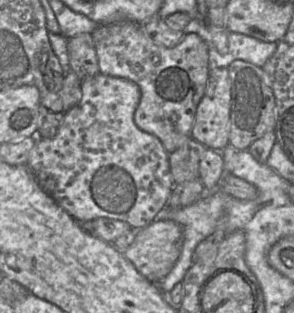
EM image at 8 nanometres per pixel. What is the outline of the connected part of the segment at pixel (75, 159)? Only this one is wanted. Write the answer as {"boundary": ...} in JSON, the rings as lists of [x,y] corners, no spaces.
{"boundary":[[[97,73],[93,77],[85,78],[82,81],[81,99],[66,113],[56,135],[53,138],[36,138],[35,146],[31,150],[28,159],[28,166],[40,187],[76,221],[93,221],[102,217],[110,218],[126,222],[130,225],[131,229],[138,231],[149,225],[161,215],[175,186],[170,171],[169,153],[156,136],[140,130],[134,123],[134,113],[141,97],[140,88],[136,83],[101,73]]]}

